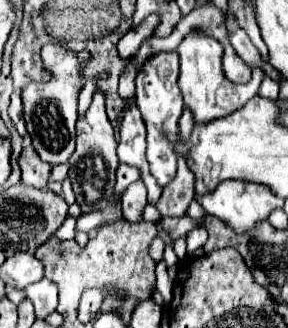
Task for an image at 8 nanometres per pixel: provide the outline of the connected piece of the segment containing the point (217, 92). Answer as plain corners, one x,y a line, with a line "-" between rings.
198,32
188,34
180,46
178,46
178,56
180,56
180,78
178,78
178,86
184,98
184,106
192,112
194,122
196,124
206,124
210,120
218,120
218,116
226,116
230,112
236,112
238,108
242,108
248,98
258,94
260,82
264,70
260,66
252,66
252,78
246,84
232,84
230,80
226,80
224,72
222,72
222,46
218,40
202,36

